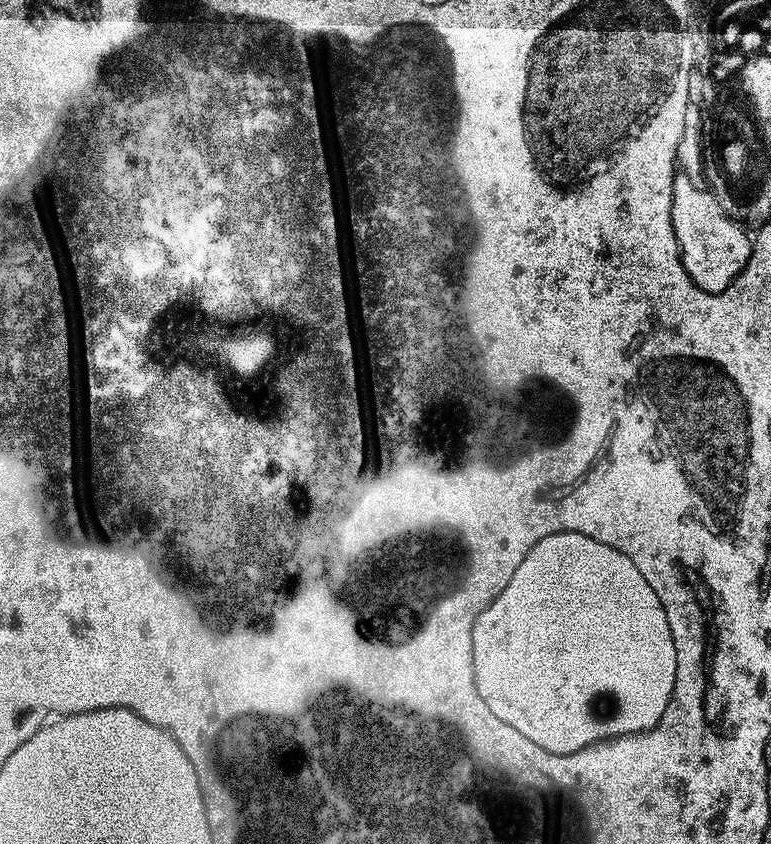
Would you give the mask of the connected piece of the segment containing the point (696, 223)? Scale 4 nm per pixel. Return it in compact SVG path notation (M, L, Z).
M684 172L677 173L675 184L672 187L672 225L674 226L676 243L680 248L680 257L683 260L684 269L690 274L691 280L700 289L708 293L720 293L732 284L732 281L740 275L745 264L751 259L752 240L749 239L745 227L728 216L716 196L711 191L703 190L696 186L691 178Z

